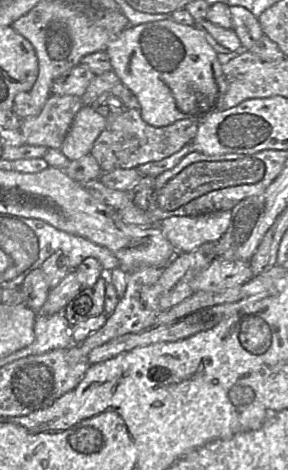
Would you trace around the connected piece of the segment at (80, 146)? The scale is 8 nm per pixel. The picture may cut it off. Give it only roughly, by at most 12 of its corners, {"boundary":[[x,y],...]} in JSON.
{"boundary":[[80,108],[60,151],[71,161],[89,155],[106,120]]}

